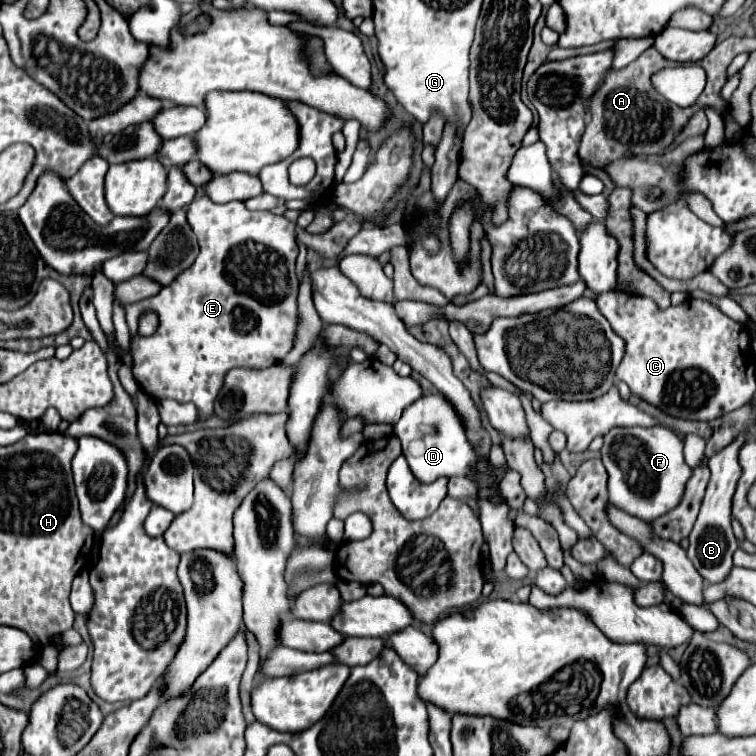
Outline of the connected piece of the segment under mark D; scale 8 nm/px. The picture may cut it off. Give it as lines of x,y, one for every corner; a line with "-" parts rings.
442,395
420,397
414,405
402,413
400,421
394,425
392,433
402,443
402,455
406,457
414,477
422,483
436,481
438,477
466,475
470,469
478,467
478,457
466,439
466,431
454,411
454,407

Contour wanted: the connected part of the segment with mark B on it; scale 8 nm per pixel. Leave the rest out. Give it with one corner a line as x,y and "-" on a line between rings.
742,431
730,445
726,445
722,451
718,451
714,457
708,459
708,469
712,471
710,485
706,489
706,497
700,509
700,515
696,519
696,525
692,533
688,535
688,557
694,563
696,571
708,581
718,583
724,581
732,569
732,555
738,549
738,541
732,531
732,497
736,491
736,483
742,475
742,467
738,463
738,449
748,441
748,431

